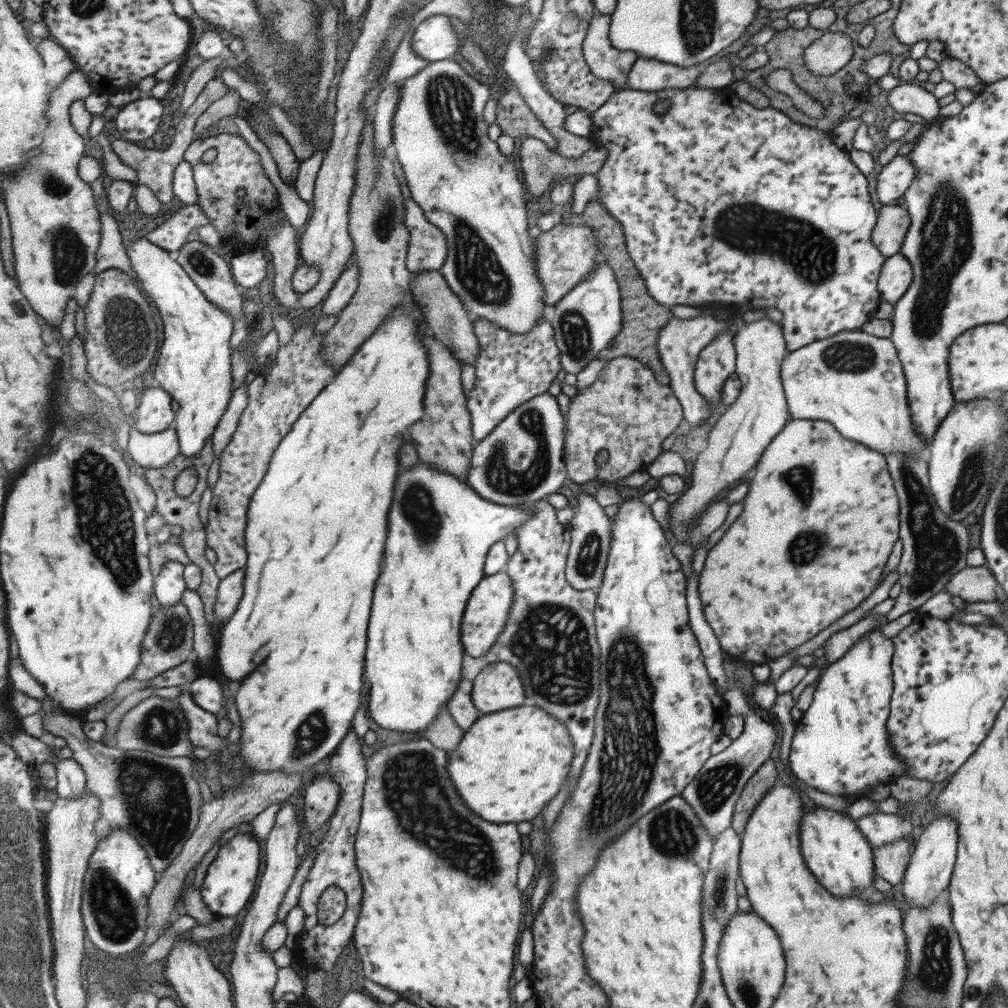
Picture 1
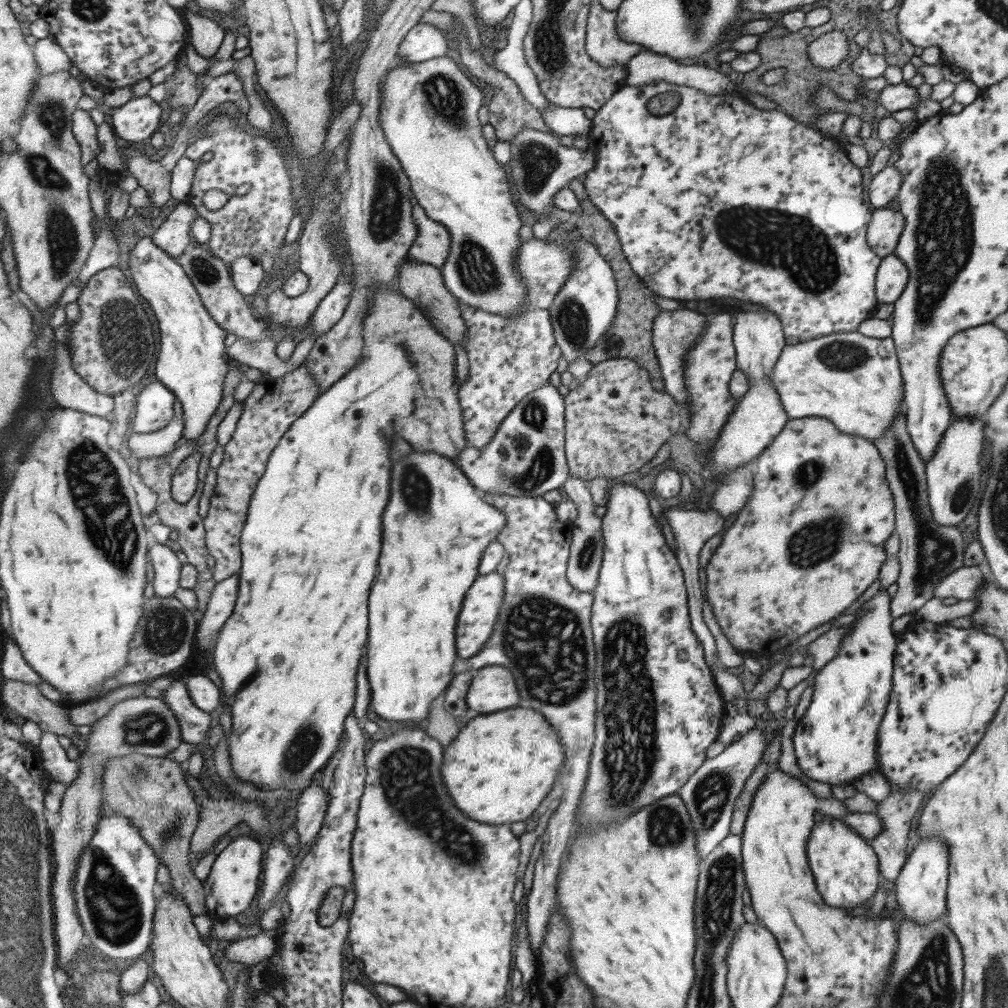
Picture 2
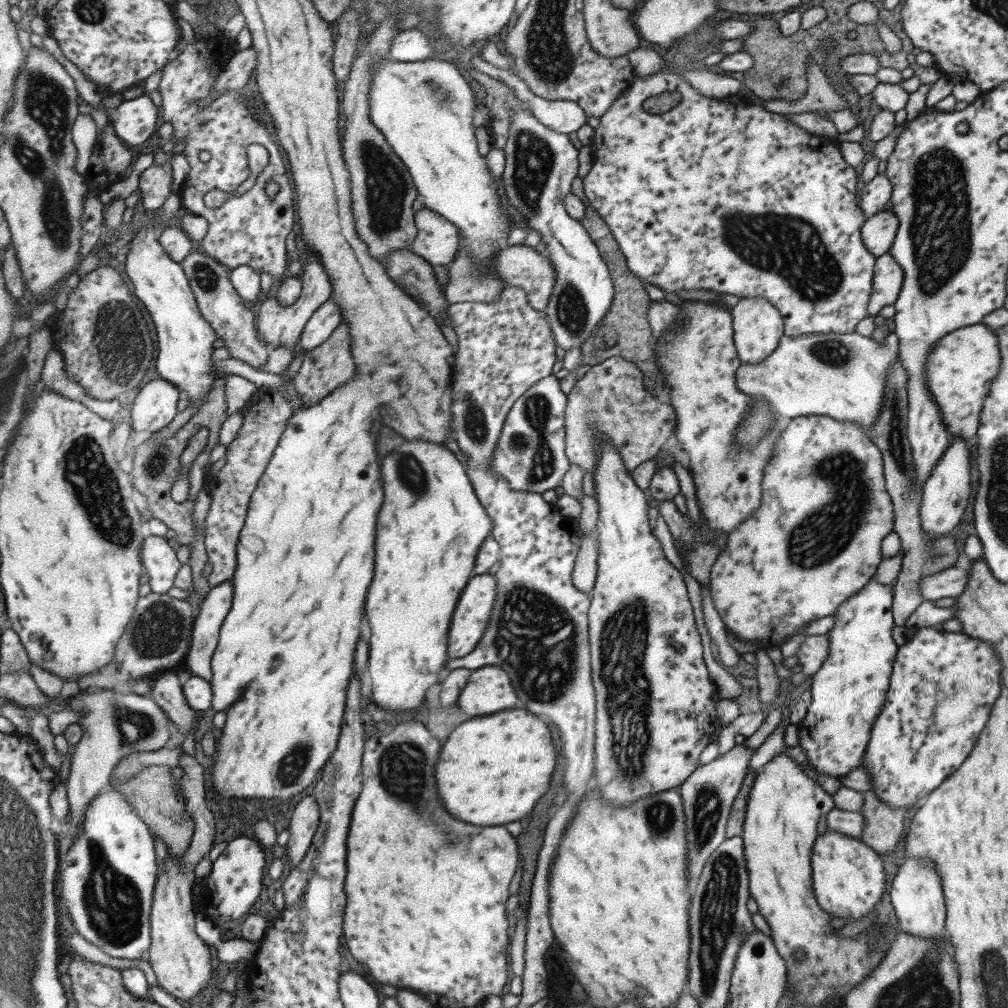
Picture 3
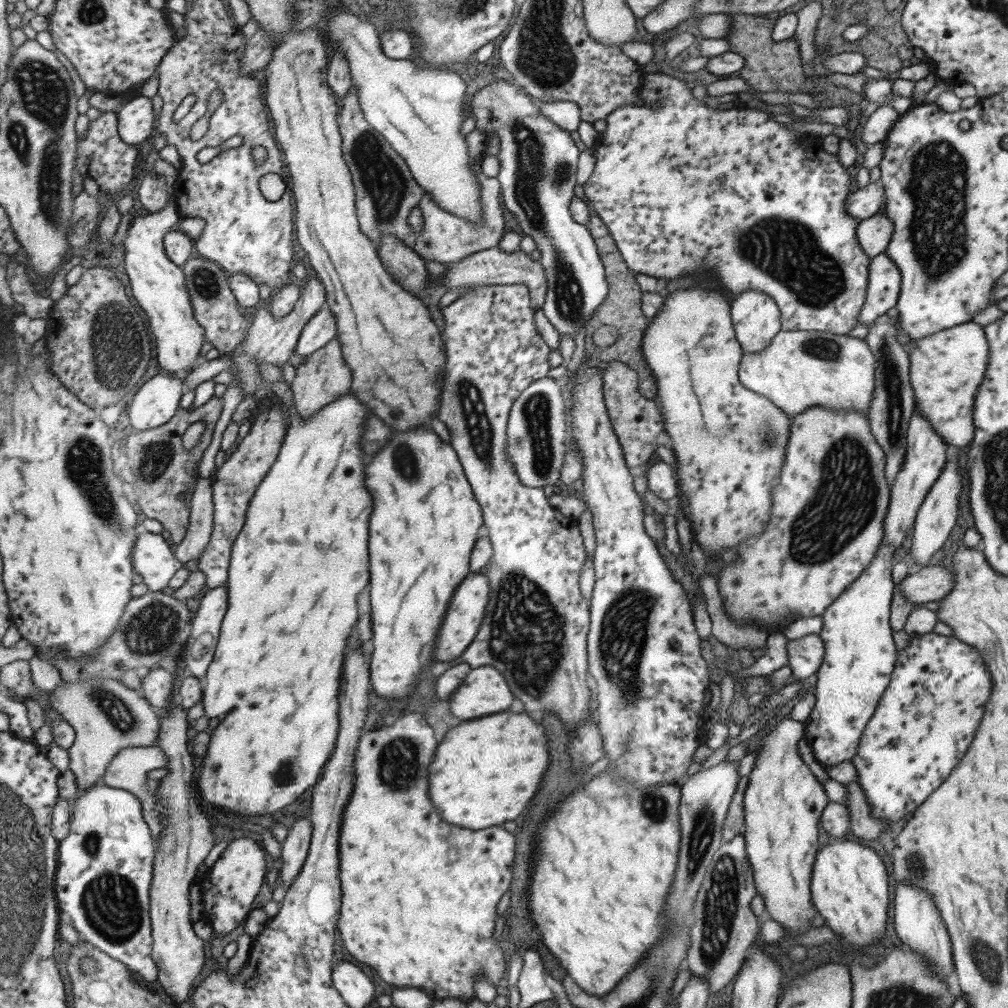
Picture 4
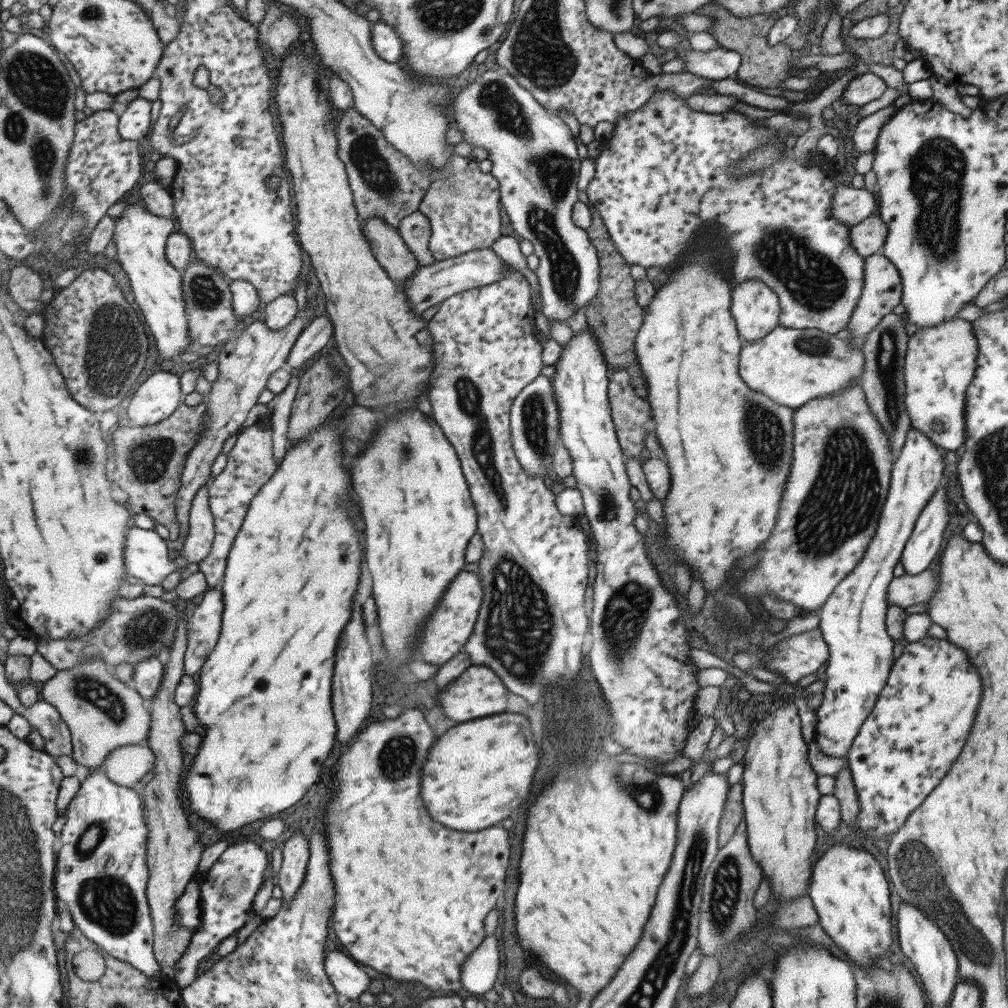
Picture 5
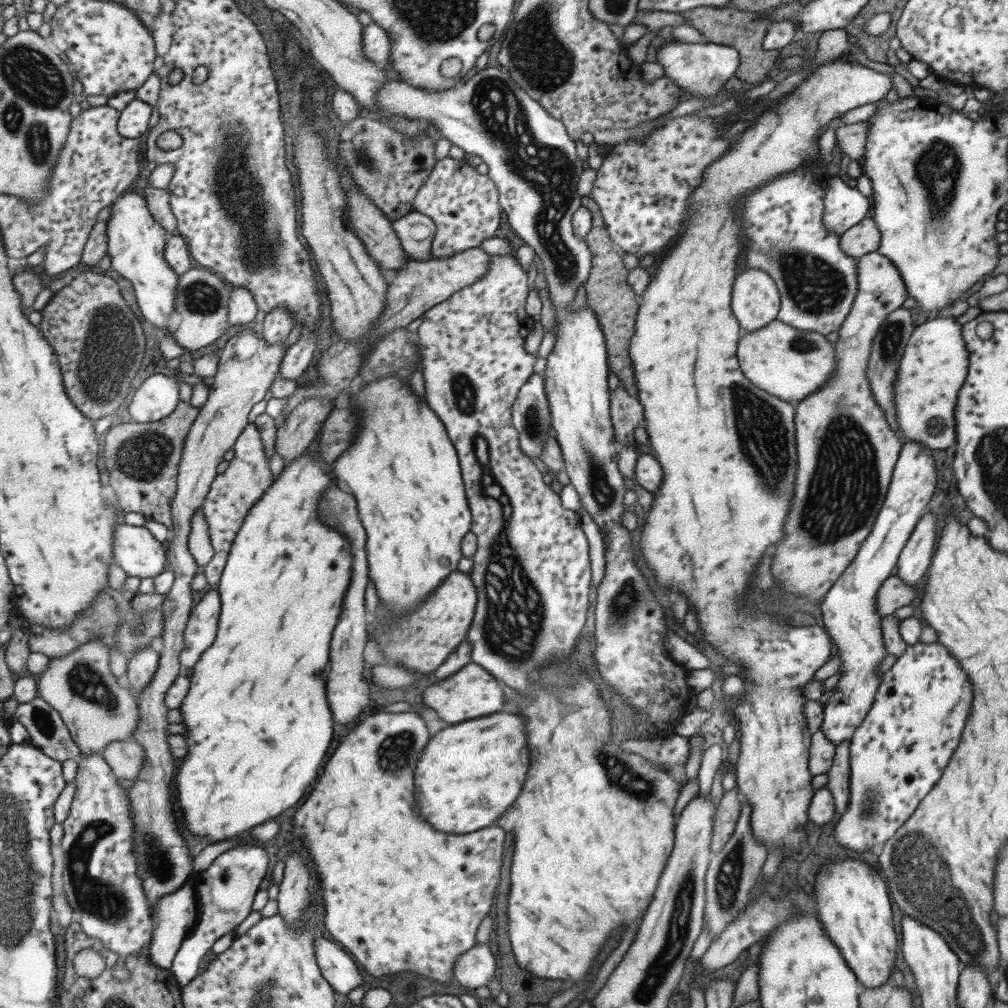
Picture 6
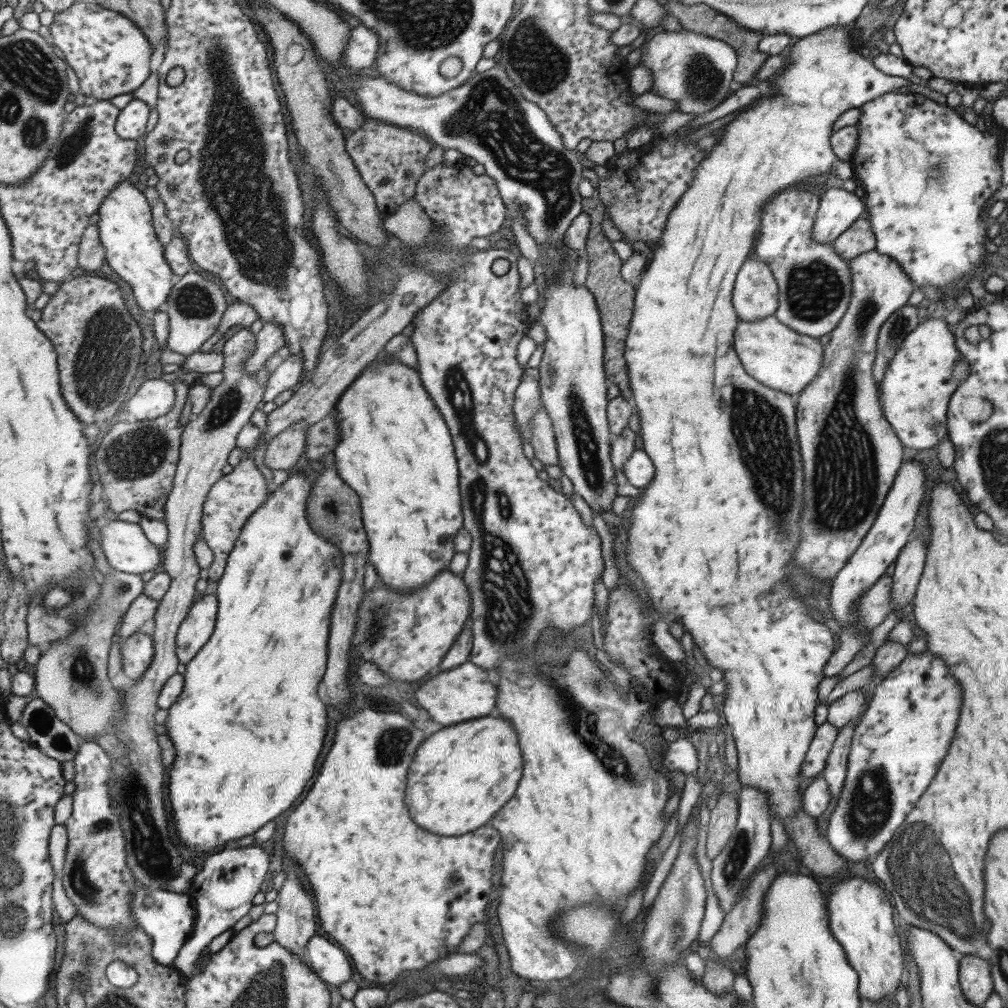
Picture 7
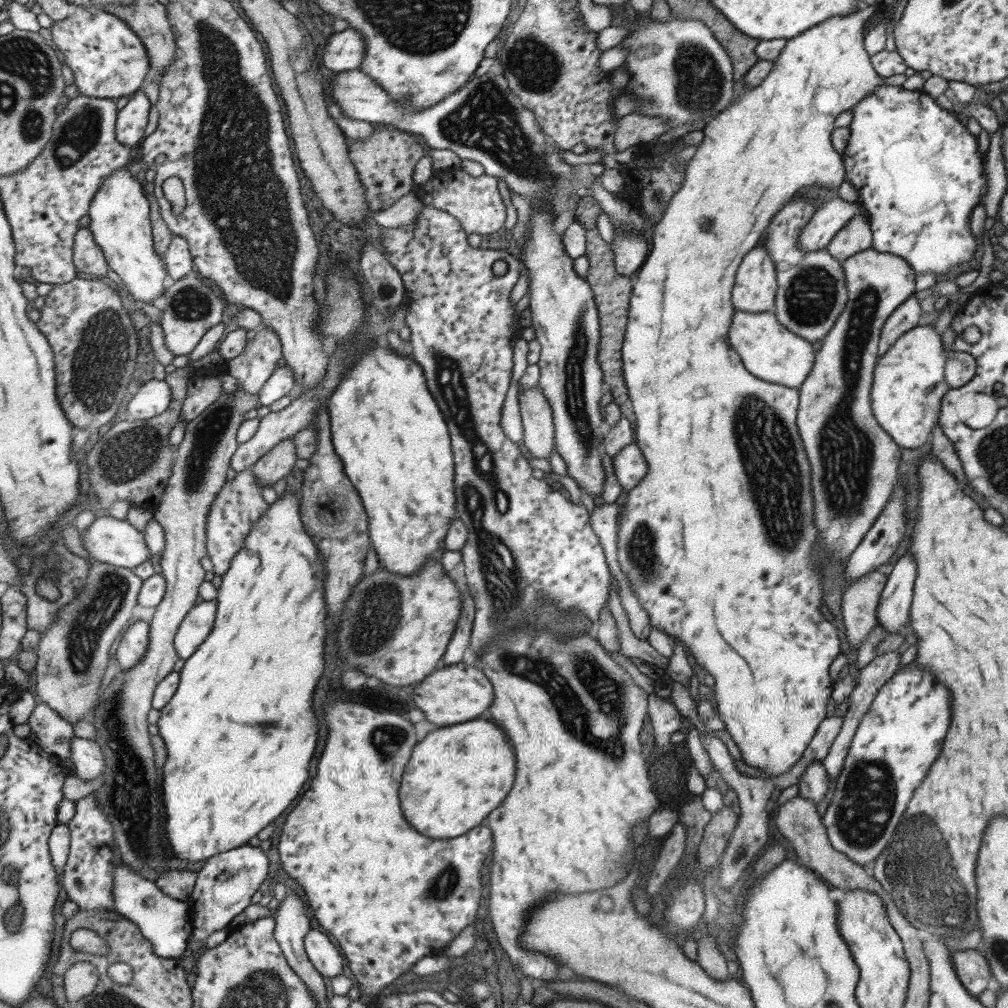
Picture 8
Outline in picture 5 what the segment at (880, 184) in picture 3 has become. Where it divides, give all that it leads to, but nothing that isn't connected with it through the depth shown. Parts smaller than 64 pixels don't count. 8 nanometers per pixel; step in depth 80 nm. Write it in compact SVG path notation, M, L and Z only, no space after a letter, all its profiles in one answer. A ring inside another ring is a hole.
M841 182L834 188L830 212L839 224L851 227L876 214L876 206L874 191L845 186Z

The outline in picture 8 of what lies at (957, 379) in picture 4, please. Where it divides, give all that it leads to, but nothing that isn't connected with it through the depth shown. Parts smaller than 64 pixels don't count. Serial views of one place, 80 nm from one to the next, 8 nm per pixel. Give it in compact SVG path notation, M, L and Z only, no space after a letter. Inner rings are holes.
M932 324L907 329L889 350L878 358L872 370L872 385L870 386L870 407L877 424L902 449L922 447L931 434L931 428L938 426L940 400L949 389L944 381L944 362L949 358L950 351L943 349L939 335Z

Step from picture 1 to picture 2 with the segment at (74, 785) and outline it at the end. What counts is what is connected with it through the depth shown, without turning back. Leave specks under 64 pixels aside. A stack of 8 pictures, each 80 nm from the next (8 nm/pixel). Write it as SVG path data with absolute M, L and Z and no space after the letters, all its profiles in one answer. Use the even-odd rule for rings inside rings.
M42 730L40 744L37 748L42 758L45 758L45 769L53 774L55 781L62 782L69 788L77 780L81 765L77 760L67 758L65 748L57 740L57 734Z

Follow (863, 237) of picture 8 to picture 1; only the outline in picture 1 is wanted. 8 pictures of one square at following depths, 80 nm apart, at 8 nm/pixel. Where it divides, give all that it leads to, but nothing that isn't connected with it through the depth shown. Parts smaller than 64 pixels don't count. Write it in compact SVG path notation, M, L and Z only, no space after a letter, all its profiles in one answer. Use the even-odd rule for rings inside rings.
M900 203L882 205L877 212L875 226L871 230L871 243L883 257L897 254L903 244L903 236L909 230L909 215Z

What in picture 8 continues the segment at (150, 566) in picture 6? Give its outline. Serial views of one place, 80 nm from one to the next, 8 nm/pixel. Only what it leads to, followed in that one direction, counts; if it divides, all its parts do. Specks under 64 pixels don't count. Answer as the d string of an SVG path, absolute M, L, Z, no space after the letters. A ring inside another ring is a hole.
M109 514L96 515L95 520L86 528L81 537L85 548L95 561L109 563L123 568L135 568L151 558L145 536L127 520L119 520Z

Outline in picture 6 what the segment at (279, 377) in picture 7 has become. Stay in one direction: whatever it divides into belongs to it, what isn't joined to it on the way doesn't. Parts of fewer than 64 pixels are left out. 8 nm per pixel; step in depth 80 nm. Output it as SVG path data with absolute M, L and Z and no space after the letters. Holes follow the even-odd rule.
M316 330L301 336L287 351L281 365L280 376L289 378L289 382L293 383L299 376L303 376L303 372L315 360L315 352L317 352Z

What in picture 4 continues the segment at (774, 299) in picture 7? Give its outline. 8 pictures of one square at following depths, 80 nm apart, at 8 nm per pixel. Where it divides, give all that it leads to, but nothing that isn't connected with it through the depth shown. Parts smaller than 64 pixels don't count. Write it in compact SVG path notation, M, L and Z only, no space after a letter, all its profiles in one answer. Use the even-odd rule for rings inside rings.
M757 290L736 294L730 303L730 319L742 354L765 350L780 329L780 312L775 301Z

